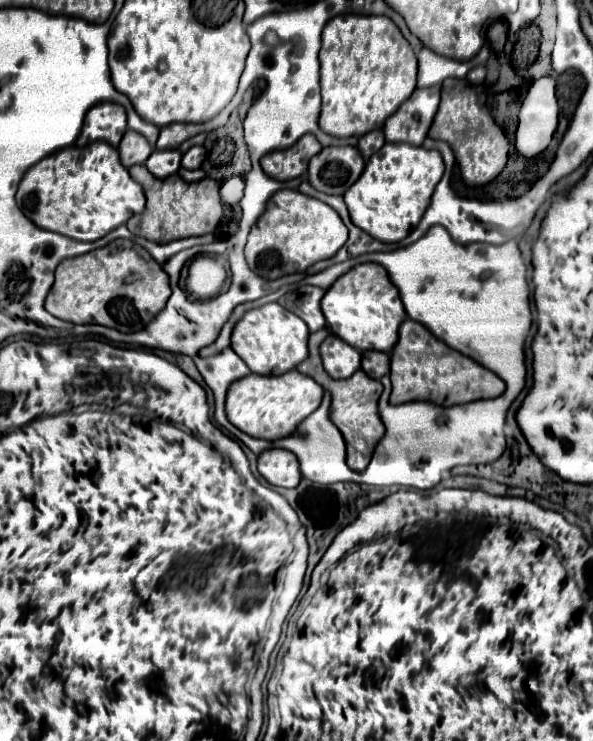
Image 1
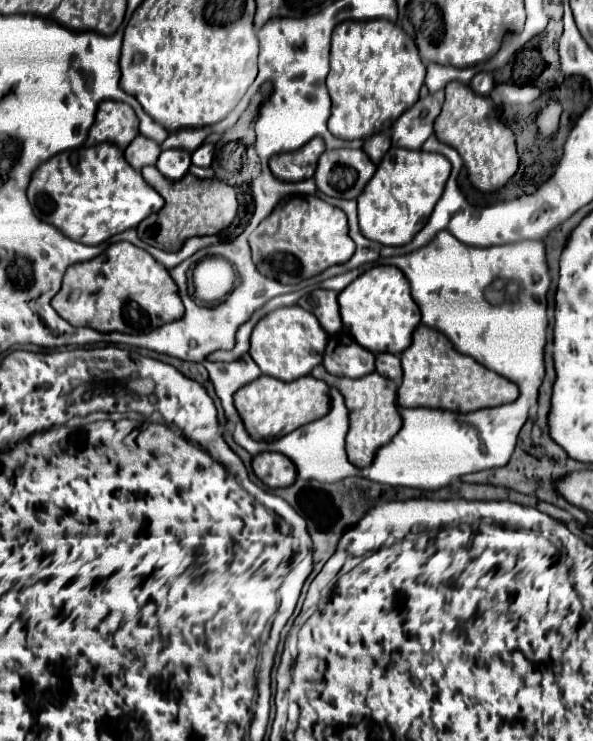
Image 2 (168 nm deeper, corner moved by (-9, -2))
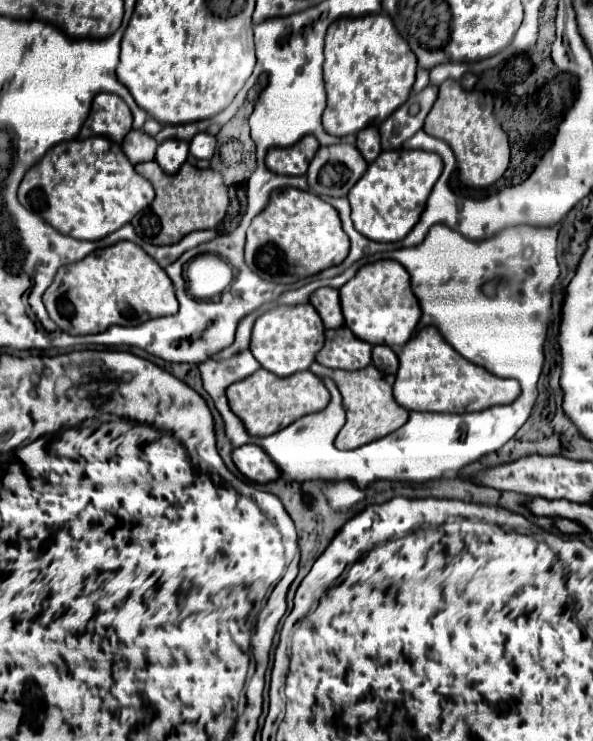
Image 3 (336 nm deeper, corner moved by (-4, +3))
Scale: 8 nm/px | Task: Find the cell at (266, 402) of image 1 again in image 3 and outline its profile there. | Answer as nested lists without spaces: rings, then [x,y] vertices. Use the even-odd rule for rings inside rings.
[[[258,369],[250,377],[230,385],[226,389],[226,395],[228,395],[230,409],[244,421],[248,433],[254,437],[272,435],[284,429],[286,425],[294,423],[302,415],[322,411],[330,401],[330,393],[324,387],[322,379],[310,371],[300,371],[290,377],[276,377],[266,369]]]

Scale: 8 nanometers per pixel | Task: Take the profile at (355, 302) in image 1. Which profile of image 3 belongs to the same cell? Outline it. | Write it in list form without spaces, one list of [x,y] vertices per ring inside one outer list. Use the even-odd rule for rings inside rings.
[[[382,259],[372,265],[364,265],[354,279],[350,279],[340,289],[342,313],[346,319],[346,327],[356,333],[356,337],[372,343],[372,345],[404,345],[414,333],[420,321],[420,305],[410,289],[408,271],[392,259]]]

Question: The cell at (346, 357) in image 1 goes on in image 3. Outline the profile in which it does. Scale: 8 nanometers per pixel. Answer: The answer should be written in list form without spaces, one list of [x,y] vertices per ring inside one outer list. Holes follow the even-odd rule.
[[[338,327],[326,331],[326,343],[316,355],[316,361],[332,369],[356,371],[370,365],[370,351],[370,343],[358,339],[348,327]]]

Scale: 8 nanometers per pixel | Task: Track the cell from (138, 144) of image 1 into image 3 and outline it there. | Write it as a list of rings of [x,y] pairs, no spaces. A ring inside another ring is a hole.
[[[132,129],[124,141],[122,141],[122,149],[126,153],[126,157],[136,165],[136,163],[144,163],[144,161],[150,161],[154,159],[154,153],[156,153],[156,139],[150,137],[148,133],[144,131],[136,131]]]

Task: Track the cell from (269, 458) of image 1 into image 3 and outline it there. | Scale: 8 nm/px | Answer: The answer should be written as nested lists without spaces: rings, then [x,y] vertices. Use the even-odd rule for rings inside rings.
[[[258,445],[236,447],[232,451],[232,461],[238,471],[254,483],[268,483],[280,475],[276,463]]]

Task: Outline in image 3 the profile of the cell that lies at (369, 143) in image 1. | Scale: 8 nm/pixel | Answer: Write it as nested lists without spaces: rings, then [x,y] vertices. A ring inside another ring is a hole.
[[[366,127],[366,129],[362,129],[362,131],[358,133],[356,147],[358,147],[358,151],[362,153],[362,157],[364,157],[368,163],[372,163],[372,161],[380,155],[380,151],[382,151],[378,129],[376,129],[376,127]]]

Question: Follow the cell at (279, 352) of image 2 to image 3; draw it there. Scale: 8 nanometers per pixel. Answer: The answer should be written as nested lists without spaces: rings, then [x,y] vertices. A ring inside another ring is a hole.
[[[310,303],[304,305],[278,305],[266,313],[262,313],[252,329],[250,351],[258,359],[258,363],[272,371],[278,377],[288,377],[298,371],[306,371],[316,353],[324,345],[324,325],[320,315]]]

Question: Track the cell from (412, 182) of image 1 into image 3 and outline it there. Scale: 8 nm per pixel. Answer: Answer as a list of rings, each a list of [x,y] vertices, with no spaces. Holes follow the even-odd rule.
[[[414,149],[382,151],[380,157],[368,165],[364,177],[352,187],[352,193],[348,193],[352,221],[358,233],[378,243],[394,243],[404,239],[418,223],[440,173],[442,159],[436,153]]]

